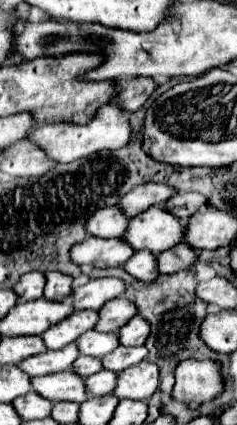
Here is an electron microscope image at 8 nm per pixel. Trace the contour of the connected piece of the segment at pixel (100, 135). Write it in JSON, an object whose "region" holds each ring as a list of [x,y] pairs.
{"region":[[[108,103],[108,105],[102,105],[86,125],[40,125],[32,129],[26,135],[26,139],[38,145],[48,155],[48,159],[56,163],[70,163],[104,149],[120,149],[130,141],[130,135],[132,135],[132,129],[130,129],[128,117],[122,115],[120,109],[116,109],[116,105]]]}

